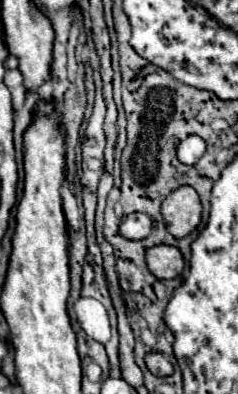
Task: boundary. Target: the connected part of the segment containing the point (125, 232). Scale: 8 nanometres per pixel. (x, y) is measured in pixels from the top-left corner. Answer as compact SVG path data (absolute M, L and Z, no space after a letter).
M132 213L132 215L126 215L126 219L120 223L120 229L118 233L124 237L124 239L132 239L132 241L138 241L138 239L144 239L152 229L152 219L144 213Z

